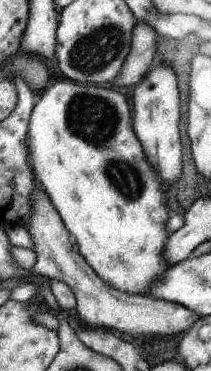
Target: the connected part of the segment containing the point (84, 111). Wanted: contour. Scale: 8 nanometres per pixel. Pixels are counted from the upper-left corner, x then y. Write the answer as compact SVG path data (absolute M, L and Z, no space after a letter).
M63 78L51 82L37 93L38 100L30 115L28 134L38 182L44 184L48 198L52 198L64 226L76 238L80 254L94 268L94 272L114 288L134 294L136 288L144 288L150 278L156 278L162 270L166 270L168 264L162 262L162 246L168 232L164 230L166 196L160 188L160 180L154 178L156 170L152 170L144 160L146 152L142 154L137 132L132 130L128 100L114 88L80 84Z

